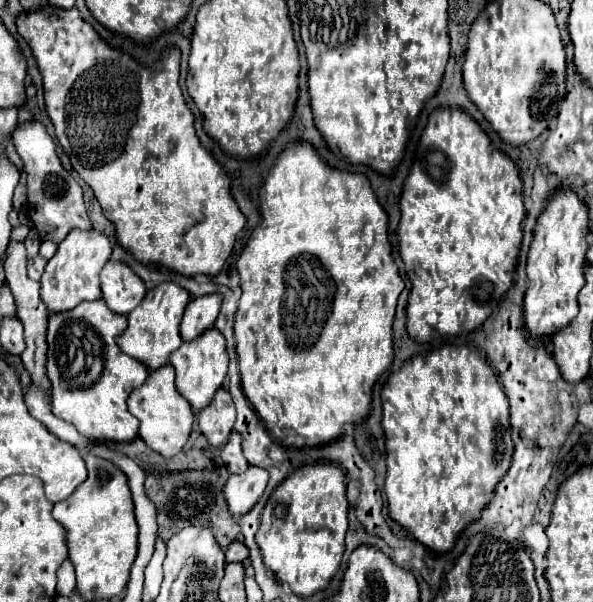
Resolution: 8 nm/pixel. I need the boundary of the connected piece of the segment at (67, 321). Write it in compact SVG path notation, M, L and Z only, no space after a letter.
M96 299L90 303L84 301L76 305L76 309L48 315L46 371L52 383L52 413L72 423L80 435L92 441L130 441L138 435L138 419L128 411L126 399L136 387L146 381L150 369L142 361L136 361L134 357L128 357L118 349L116 337L126 329L126 325L126 315L112 313L104 299Z

